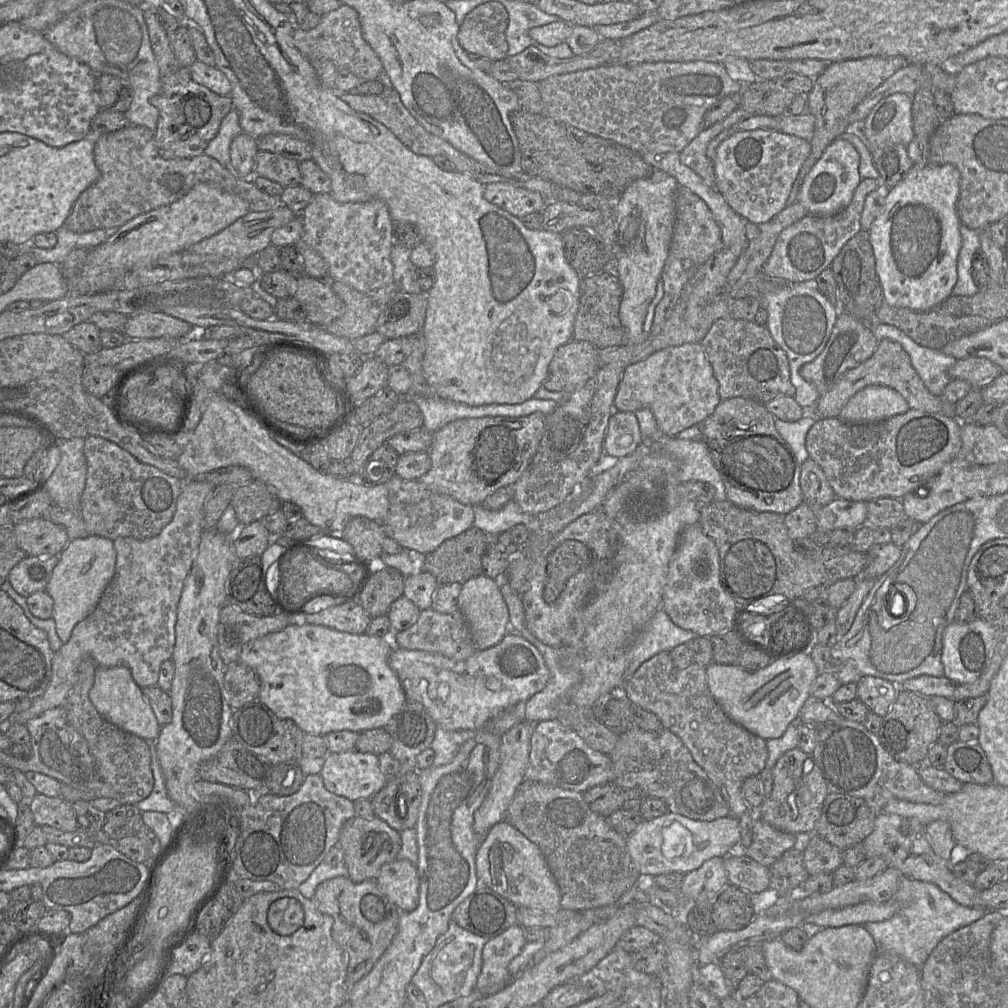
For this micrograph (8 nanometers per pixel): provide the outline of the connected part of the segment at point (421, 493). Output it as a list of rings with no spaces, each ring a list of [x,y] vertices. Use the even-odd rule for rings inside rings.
[[[396,474],[385,483],[389,496],[389,509],[381,525],[387,537],[395,540],[403,549],[427,554],[444,541],[474,526],[474,508],[458,502],[451,496],[432,491],[417,480],[406,480]]]

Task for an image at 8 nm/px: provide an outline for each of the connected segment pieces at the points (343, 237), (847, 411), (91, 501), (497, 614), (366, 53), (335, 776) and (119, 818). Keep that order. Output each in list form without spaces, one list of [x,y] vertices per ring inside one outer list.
[[[330,193],[314,195],[301,212],[302,239],[318,252],[328,266],[328,279],[343,282],[361,292],[384,287],[394,281],[391,248],[395,222],[388,206],[379,199],[340,203]]]
[[[870,385],[851,397],[838,418],[849,423],[872,423],[903,414],[909,409],[907,401],[896,390]]]
[[[97,436],[85,439],[86,483],[80,514],[90,535],[110,540],[132,537],[139,540],[158,535],[174,515],[183,481],[144,464],[117,444]]]
[[[485,573],[462,584],[458,596],[458,611],[464,616],[477,650],[497,645],[511,631],[507,604],[497,582]]]
[[[342,5],[337,10],[321,16],[320,23],[313,29],[304,31],[295,28],[293,45],[305,58],[321,58],[332,61],[339,70],[348,70],[363,82],[383,80],[384,68],[380,58],[363,38],[357,11]]]
[[[350,750],[328,753],[319,773],[326,789],[352,802],[371,799],[387,783],[378,755]]]
[[[120,805],[105,815],[102,830],[111,842],[117,842],[127,836],[136,836],[144,825],[141,812],[136,805]]]

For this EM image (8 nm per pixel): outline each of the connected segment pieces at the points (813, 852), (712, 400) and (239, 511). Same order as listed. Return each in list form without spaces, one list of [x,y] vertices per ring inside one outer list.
[[[814,834],[803,852],[803,861],[809,875],[832,874],[843,864],[843,851]]]
[[[685,343],[666,347],[627,366],[621,375],[614,408],[628,412],[649,408],[659,431],[676,436],[684,429],[701,423],[714,412],[721,402],[718,389],[719,383],[701,344]]]
[[[259,480],[237,487],[230,501],[241,526],[261,521],[282,503],[274,490]]]

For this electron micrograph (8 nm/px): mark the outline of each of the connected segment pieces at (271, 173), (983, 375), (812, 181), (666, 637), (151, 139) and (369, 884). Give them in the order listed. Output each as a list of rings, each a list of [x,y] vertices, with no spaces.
[[[258,150],[255,175],[275,181],[283,187],[298,186],[301,182],[300,163],[279,154]]]
[[[971,356],[959,359],[949,369],[950,378],[959,378],[968,381],[974,386],[980,386],[996,378],[1002,369],[985,357]]]
[[[842,137],[836,138],[805,176],[797,200],[809,214],[832,216],[843,211],[851,203],[854,192],[862,180],[859,164],[860,155],[855,147]]]
[[[659,608],[627,650],[624,681],[654,655],[671,651],[676,646],[690,642],[696,637],[698,635],[694,632],[674,624],[667,613]]]
[[[128,124],[118,131],[94,137],[94,161],[99,170],[98,180],[84,190],[73,204],[64,225],[75,233],[87,233],[99,229],[118,229],[134,217],[169,205],[186,195],[195,185],[206,183],[246,200],[251,211],[267,211],[282,205],[279,197],[260,190],[253,179],[240,179],[215,158],[206,154],[192,158],[164,159],[156,148],[155,133],[144,126]]]
[[[338,876],[325,880],[316,888],[313,900],[322,913],[334,919],[332,937],[346,954],[347,978],[353,985],[371,971],[390,946],[398,931],[400,911],[374,879],[356,883],[348,876]]]

